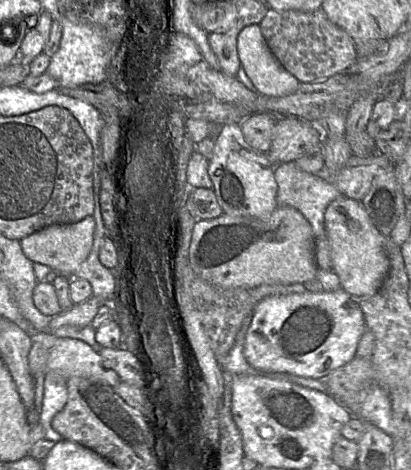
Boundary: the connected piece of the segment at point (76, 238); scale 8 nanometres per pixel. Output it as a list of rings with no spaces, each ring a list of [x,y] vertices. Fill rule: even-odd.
[[[91,215],[76,223],[44,227],[21,239],[20,245],[25,256],[33,263],[47,265],[59,275],[72,277],[90,253],[94,230],[95,220]]]

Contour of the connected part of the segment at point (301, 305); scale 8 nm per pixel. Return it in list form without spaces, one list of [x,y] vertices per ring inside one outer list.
[[[342,288],[331,292],[270,296],[253,310],[243,353],[247,362],[259,370],[324,378],[355,357],[365,328],[358,299]]]

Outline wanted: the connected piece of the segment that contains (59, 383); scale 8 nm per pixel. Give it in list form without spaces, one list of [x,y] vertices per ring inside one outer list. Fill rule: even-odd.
[[[46,371],[44,376],[43,399],[40,412],[40,423],[44,429],[44,439],[58,442],[62,438],[52,428],[53,417],[63,409],[68,399],[65,379],[57,373]]]

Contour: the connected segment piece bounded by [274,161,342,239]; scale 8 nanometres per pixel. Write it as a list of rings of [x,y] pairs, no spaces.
[[[294,161],[274,166],[278,206],[291,206],[309,221],[315,239],[326,234],[324,214],[327,206],[342,193],[322,176],[301,170]]]

